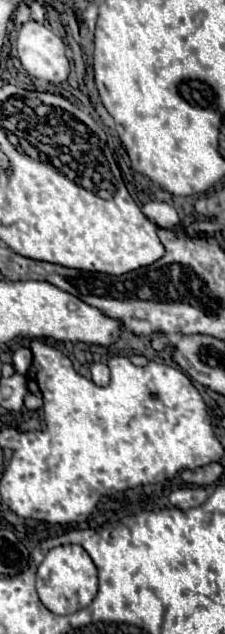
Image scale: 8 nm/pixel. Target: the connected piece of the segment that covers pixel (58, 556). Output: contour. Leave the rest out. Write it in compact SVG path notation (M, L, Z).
M62 545L51 549L36 573L36 591L40 601L58 615L76 613L92 603L98 591L98 575L92 559L79 545Z

